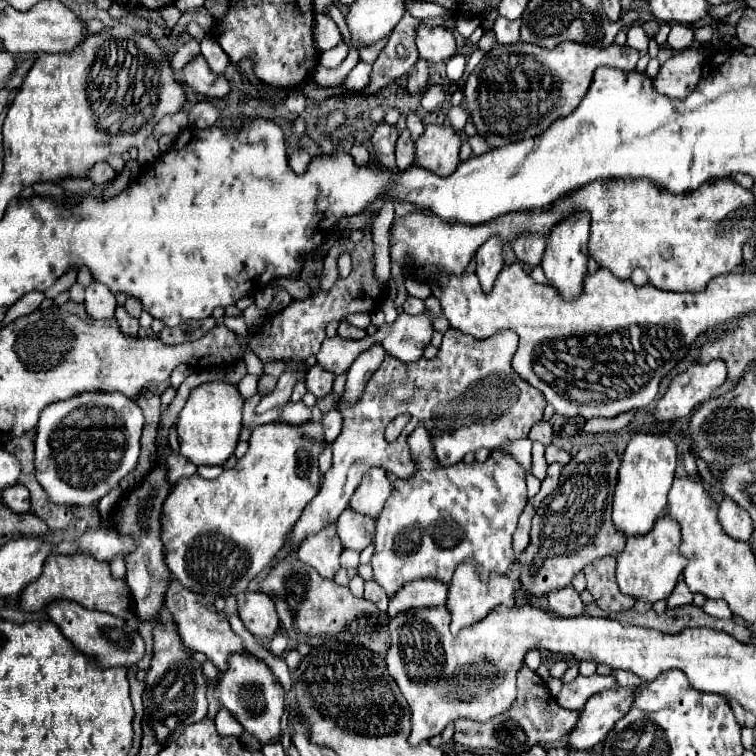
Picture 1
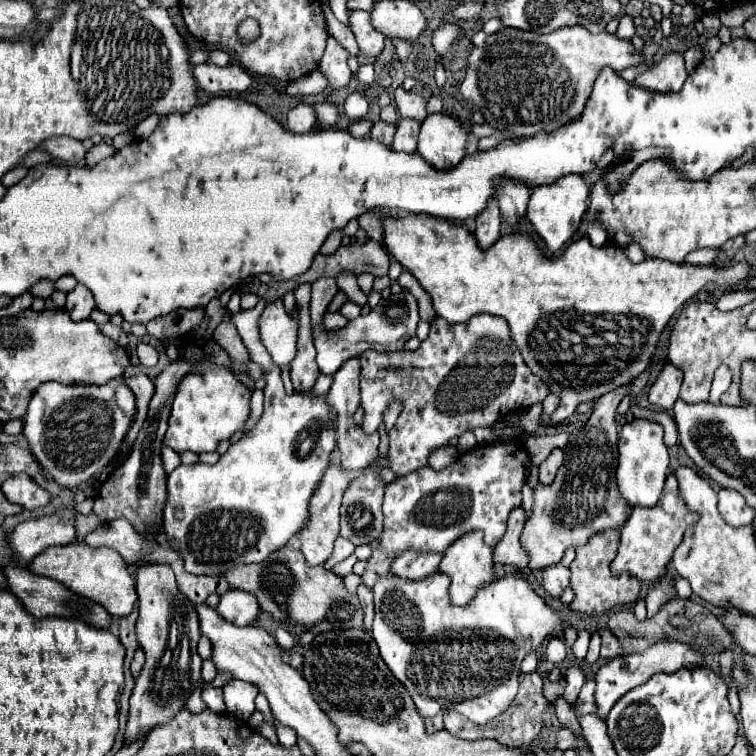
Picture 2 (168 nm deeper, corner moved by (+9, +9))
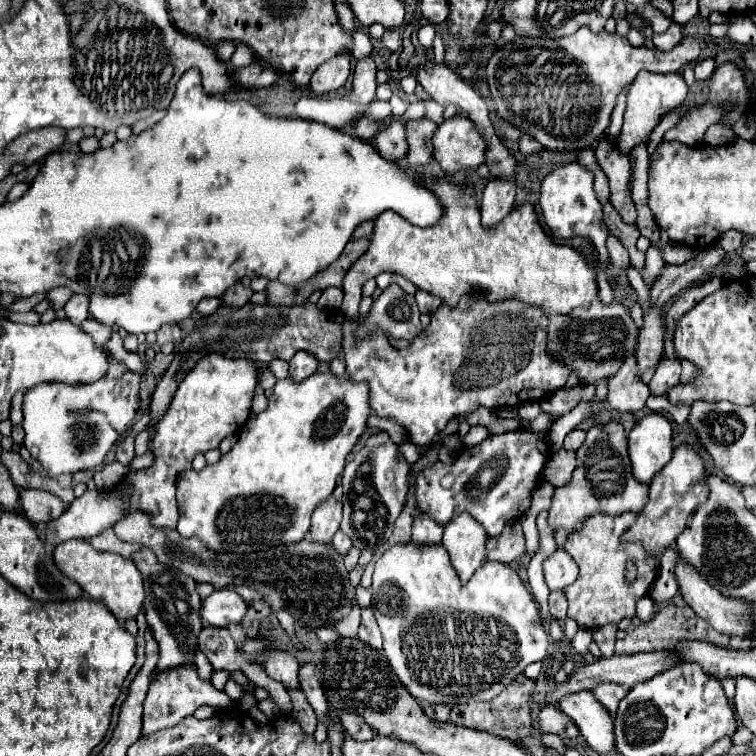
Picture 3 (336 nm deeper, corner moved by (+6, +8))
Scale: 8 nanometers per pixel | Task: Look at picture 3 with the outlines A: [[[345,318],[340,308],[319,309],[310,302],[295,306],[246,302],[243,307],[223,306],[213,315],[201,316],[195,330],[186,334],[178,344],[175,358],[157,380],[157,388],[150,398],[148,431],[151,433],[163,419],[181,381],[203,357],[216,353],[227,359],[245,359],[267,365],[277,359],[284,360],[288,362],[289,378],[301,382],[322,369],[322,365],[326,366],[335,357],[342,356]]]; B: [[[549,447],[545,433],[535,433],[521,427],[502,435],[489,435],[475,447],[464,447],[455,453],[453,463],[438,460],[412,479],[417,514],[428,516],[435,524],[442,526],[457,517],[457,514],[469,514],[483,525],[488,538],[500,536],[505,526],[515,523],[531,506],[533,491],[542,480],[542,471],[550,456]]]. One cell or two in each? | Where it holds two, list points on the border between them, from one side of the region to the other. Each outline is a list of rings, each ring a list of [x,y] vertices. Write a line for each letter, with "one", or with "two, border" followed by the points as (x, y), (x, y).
A: two, border (287, 361), (298, 350), (306, 350), (321, 365)
B: one

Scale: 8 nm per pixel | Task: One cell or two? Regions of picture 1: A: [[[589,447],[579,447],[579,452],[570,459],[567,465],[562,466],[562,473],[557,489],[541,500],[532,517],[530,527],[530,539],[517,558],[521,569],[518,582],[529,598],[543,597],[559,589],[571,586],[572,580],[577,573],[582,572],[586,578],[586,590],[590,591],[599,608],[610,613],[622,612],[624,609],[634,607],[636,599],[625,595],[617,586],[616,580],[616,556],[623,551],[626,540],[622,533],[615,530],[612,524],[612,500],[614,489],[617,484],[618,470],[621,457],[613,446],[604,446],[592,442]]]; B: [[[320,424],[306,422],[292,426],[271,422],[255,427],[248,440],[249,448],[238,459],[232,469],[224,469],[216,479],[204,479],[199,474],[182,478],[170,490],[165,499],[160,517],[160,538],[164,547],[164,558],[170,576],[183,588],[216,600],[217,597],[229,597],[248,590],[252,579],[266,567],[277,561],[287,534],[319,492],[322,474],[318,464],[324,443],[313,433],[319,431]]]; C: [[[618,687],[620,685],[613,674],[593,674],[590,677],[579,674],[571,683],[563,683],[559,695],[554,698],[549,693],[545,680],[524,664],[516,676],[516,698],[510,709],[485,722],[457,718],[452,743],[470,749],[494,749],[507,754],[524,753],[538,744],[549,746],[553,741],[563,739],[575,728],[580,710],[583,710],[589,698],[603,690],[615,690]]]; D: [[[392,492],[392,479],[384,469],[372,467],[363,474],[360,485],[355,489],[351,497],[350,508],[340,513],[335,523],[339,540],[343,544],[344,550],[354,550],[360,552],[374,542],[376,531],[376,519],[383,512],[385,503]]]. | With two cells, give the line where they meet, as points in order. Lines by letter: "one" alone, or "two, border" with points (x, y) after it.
A: two, border (615, 556), (608, 555), (592, 560), (582, 571)
B: one
C: two, border (553, 700), (564, 708), (579, 711)
D: two, border (350, 507), (352, 510), (370, 516), (375, 520)

